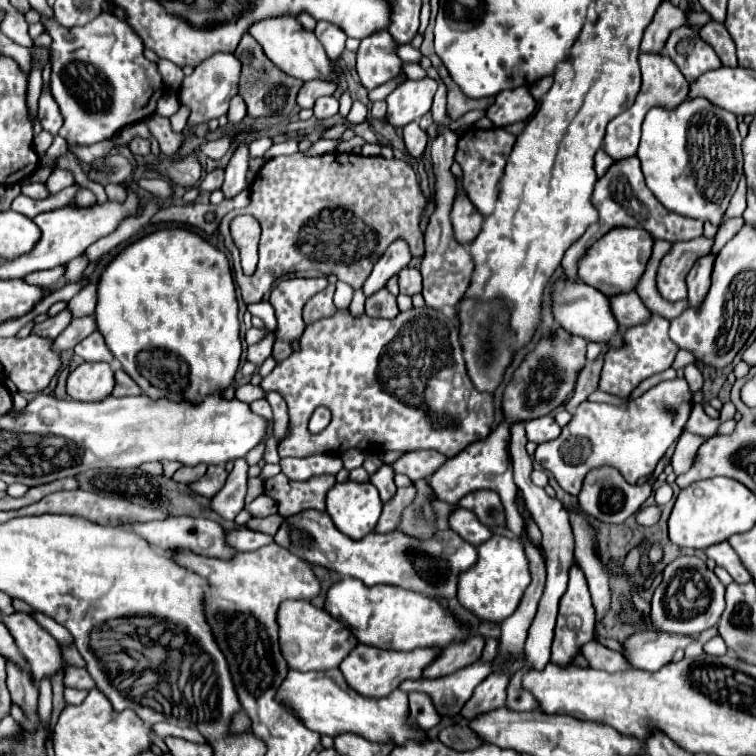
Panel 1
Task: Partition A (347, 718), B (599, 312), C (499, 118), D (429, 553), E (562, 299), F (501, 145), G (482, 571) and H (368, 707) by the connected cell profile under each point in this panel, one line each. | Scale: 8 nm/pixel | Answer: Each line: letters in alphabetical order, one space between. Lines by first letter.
A H
B E
C
D
F
G

